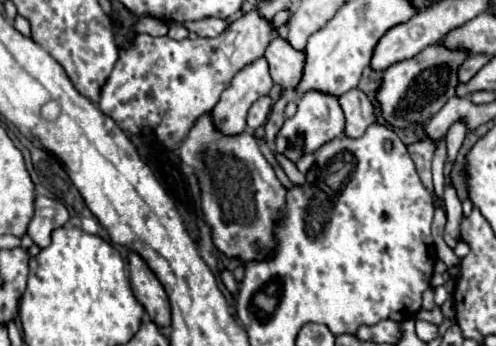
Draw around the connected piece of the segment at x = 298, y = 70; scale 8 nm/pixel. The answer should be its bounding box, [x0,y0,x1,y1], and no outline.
[264,38,304,90]

